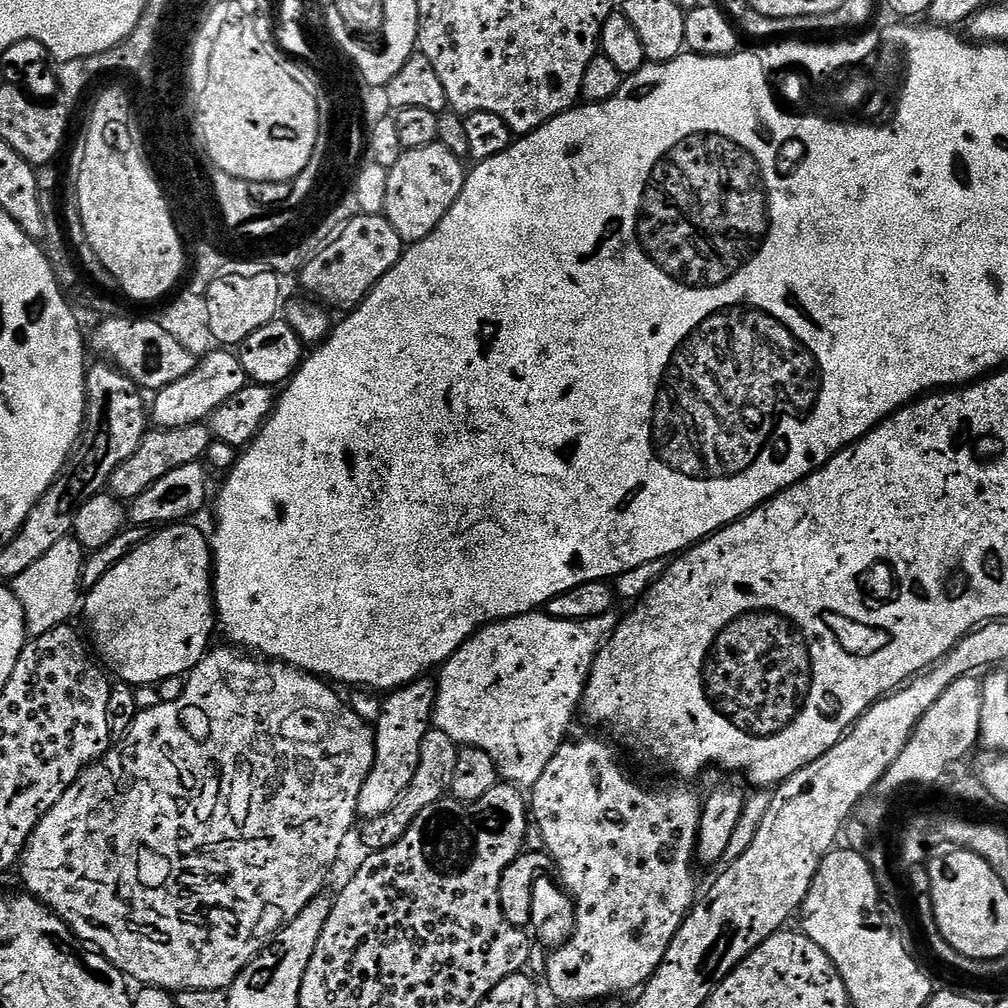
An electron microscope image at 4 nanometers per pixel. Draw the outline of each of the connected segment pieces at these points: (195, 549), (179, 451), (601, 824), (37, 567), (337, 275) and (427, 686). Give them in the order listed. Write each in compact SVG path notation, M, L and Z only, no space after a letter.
M171 523L161 527L159 531L157 531L160 532L157 536L156 533L149 535L145 544L138 546L138 550L126 554L126 558L122 558L122 562L115 564L96 585L87 589L86 595L83 597L82 616L84 612L85 618L88 619L88 628L92 631L93 641L91 640L91 643L94 645L95 655L99 657L103 667L107 669L117 681L124 681L131 686L157 686L166 678L174 678L175 676L187 677L188 673L198 666L200 659L210 651L210 645L213 643L213 641L211 642L212 631L217 631L218 628L218 617L214 603L214 557L212 555L209 537L207 535L203 536L192 524L195 523Z
M207 423L191 424L181 428L156 428L155 430L149 430L145 432L144 441L138 446L138 450L134 450L134 454L130 458L126 458L126 462L122 462L122 466L118 466L118 470L114 470L114 474L108 480L107 491L121 502L131 502L138 498L148 487L154 486L160 478L169 474L170 470L175 470L180 466L191 463L201 463L205 459L203 456L207 454L208 447L211 444L214 444L214 437L212 429Z
M572 740L560 745L559 750L546 762L546 768L534 782L530 789L530 816L534 821L534 828L540 831L540 840L543 851L552 857L559 883L565 892L572 898L576 905L576 921L573 924L572 936L559 948L553 948L548 955L548 988L556 1000L564 1004L584 1004L587 1000L604 1000L607 996L620 996L623 992L635 993L643 989L648 980L658 970L674 934L682 926L682 922L692 911L693 904L698 899L696 893L696 872L692 869L692 860L697 859L696 835L698 834L698 822L700 821L700 809L702 807L701 797L695 796L688 788L664 788L661 792L651 792L640 784L635 784L630 777L624 773L622 765L616 761L612 748L603 744L600 740Z
M67 536L57 542L43 558L32 563L18 578L10 581L12 593L24 611L24 630L29 637L35 638L50 630L67 625L72 615L77 615L78 605L82 600L80 575L84 569L86 549L80 541Z
M361 214L355 216L341 232L336 233L320 251L313 254L299 269L298 277L304 283L305 290L313 292L317 296L313 297L329 309L351 310L360 307L372 287L382 282L390 270L394 270L405 251L404 240L398 238L398 230L390 226L384 215Z
M421 678L383 697L380 717L374 720L374 766L370 774L366 774L366 782L362 782L362 791L358 793L357 817L369 820L381 816L390 810L390 806L394 806L394 802L398 802L402 790L414 782L414 774L424 749L424 739L433 727L432 711L436 709L436 684L430 681L431 679Z

